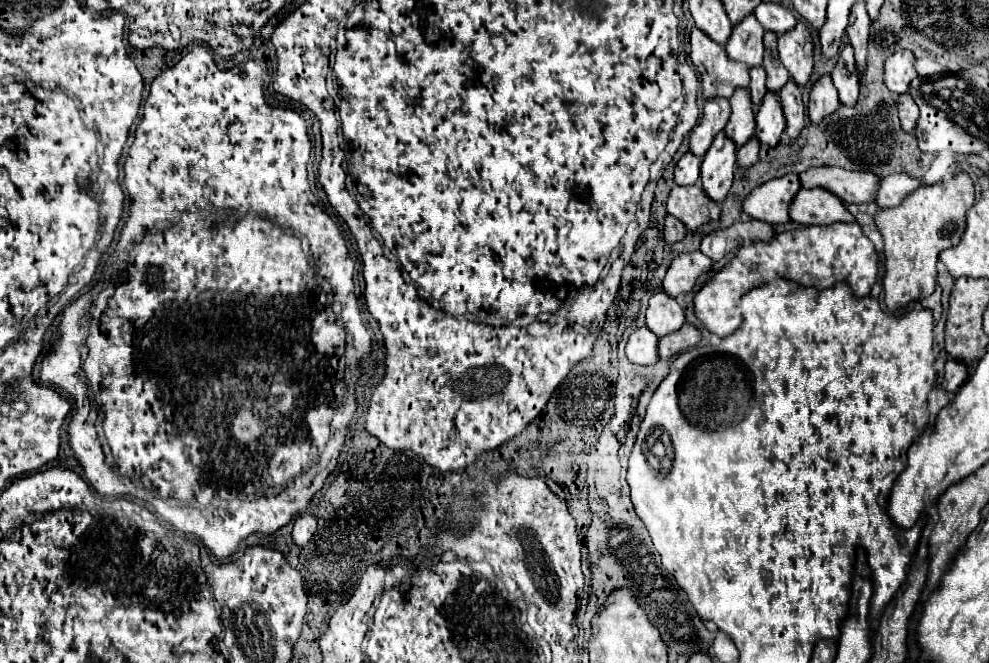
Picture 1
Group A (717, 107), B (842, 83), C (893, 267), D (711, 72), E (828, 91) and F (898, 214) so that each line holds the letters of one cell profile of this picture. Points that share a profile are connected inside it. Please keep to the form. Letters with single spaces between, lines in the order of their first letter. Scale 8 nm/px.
A
B
C F
D
E

